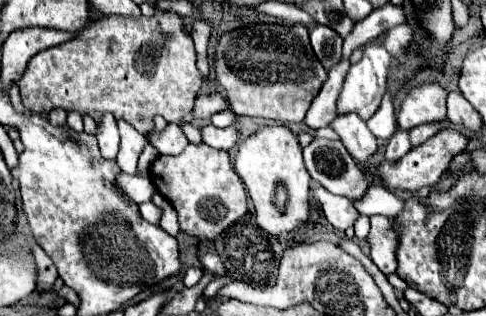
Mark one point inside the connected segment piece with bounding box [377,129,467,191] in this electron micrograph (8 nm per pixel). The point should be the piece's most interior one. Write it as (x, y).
(421, 167)

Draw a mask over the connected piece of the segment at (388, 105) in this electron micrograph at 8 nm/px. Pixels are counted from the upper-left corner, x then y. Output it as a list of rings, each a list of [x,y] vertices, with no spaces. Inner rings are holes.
[[[386,90],[379,109],[367,121],[367,127],[371,129],[371,133],[377,135],[377,139],[383,141],[387,141],[395,133],[397,123],[395,123],[394,105],[389,91]]]

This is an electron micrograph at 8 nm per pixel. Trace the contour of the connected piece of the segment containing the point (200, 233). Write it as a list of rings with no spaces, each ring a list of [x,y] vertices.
[[[201,143],[201,145],[187,145],[183,149],[183,153],[173,155],[173,157],[171,155],[161,155],[151,165],[149,177],[151,177],[153,185],[157,187],[157,191],[177,209],[181,231],[185,231],[187,235],[193,235],[193,237],[197,237],[201,241],[215,241],[215,237],[221,235],[233,221],[237,221],[239,217],[243,217],[247,213],[245,185],[243,185],[241,177],[235,173],[235,169],[231,167],[229,153],[219,151],[219,149],[211,149],[205,143]]]

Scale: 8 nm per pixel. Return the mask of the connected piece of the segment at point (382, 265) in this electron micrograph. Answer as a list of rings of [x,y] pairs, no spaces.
[[[373,215],[371,231],[369,231],[371,259],[385,275],[395,273],[395,269],[397,269],[397,257],[395,257],[397,241],[395,239],[397,239],[397,235],[395,235],[395,227],[393,227],[393,219],[383,217],[383,215]]]

